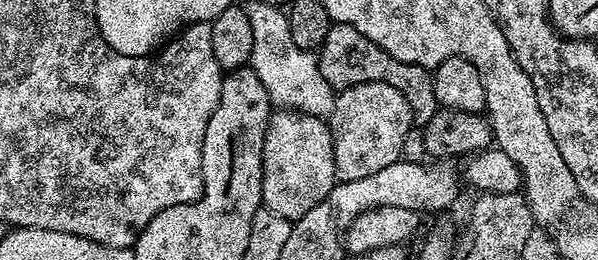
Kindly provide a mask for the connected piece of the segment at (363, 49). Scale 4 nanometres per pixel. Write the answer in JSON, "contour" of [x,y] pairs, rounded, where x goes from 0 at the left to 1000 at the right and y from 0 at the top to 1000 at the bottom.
{"contour":[[[555,92],[550,135],[543,135],[543,150],[533,169],[530,215],[543,319],[550,319],[562,350],[597,335],[597,319],[651,319],[651,335],[671,350],[671,365],[677,365],[677,396],[684,396],[687,462],[696,485],[714,481],[717,458],[724,458],[727,431],[737,415],[724,350],[722,269],[657,227],[644,196],[637,196],[630,165],[610,150],[610,135],[597,119],[597,104]]]}

